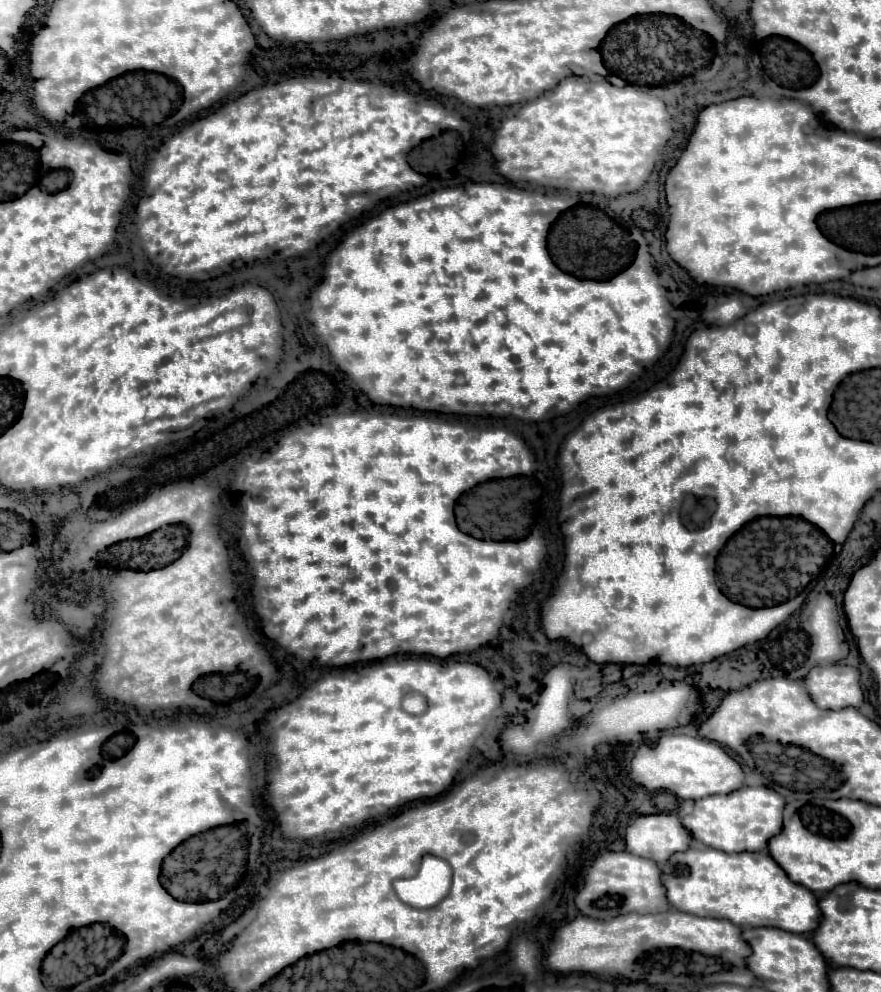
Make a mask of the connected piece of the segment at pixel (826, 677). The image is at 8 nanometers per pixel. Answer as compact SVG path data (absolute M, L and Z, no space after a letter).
M816 666L812 668L812 672L804 678L810 696L814 698L814 702L820 708L828 708L828 710L842 710L842 708L860 708L864 702L864 692L860 688L860 672L858 668L850 668L850 666Z

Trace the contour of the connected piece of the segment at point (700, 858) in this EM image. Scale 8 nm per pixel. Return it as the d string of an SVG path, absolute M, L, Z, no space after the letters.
M692 846L682 854L674 854L664 866L660 866L664 876L664 886L668 890L670 906L688 914L696 916L710 916L720 920L730 920L742 928L760 928L760 926L774 926L794 934L810 934L820 926L822 912L818 906L818 898L812 890L802 884L796 884L788 878L788 874L774 862L768 852L740 852L740 854L726 854L714 848L698 848Z

